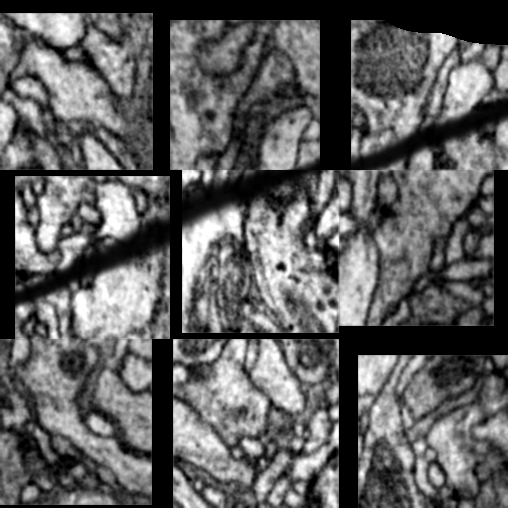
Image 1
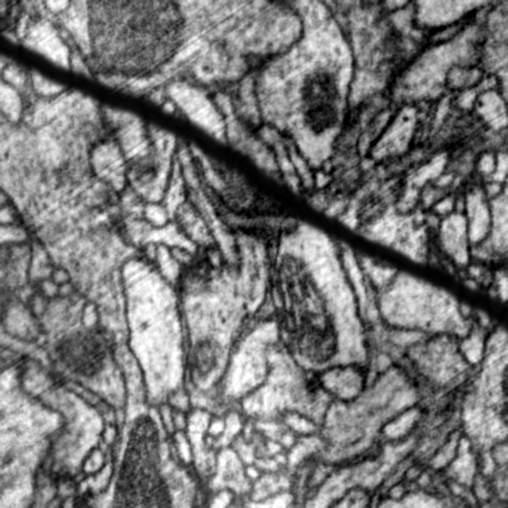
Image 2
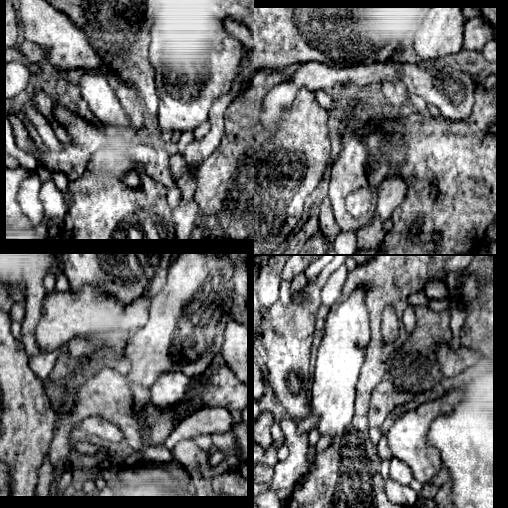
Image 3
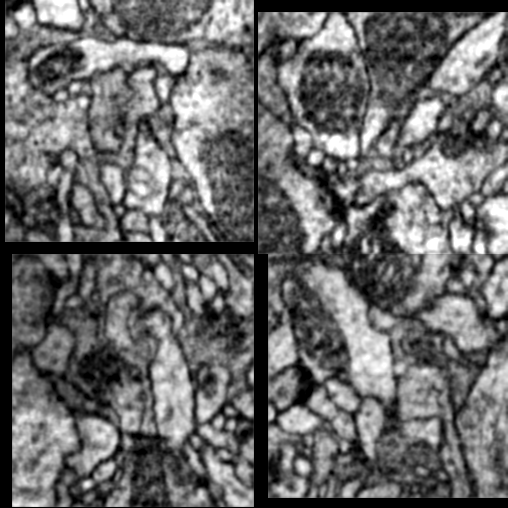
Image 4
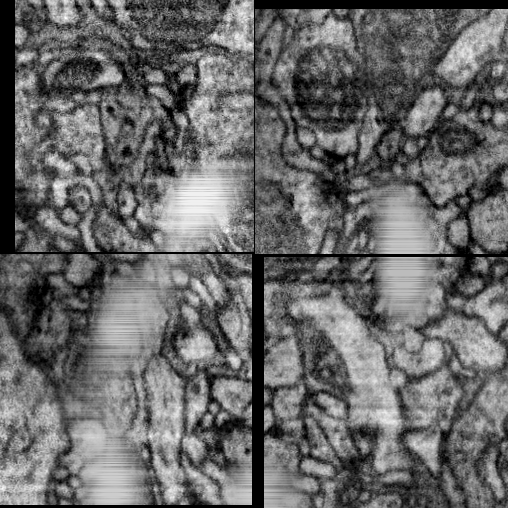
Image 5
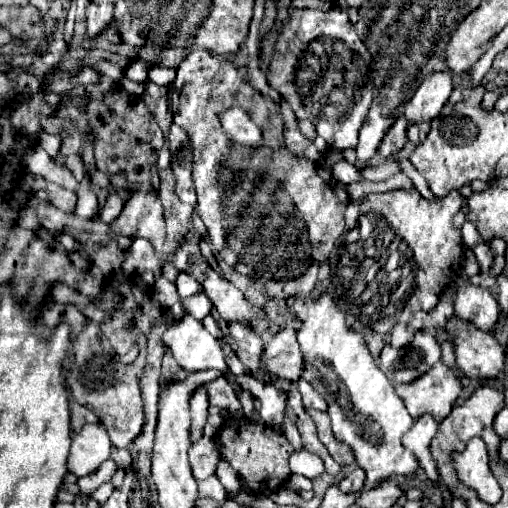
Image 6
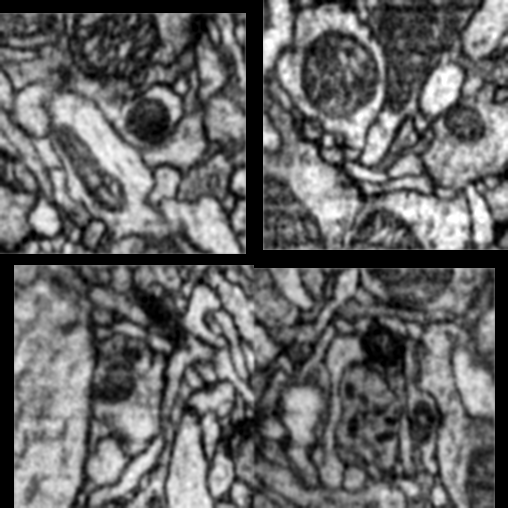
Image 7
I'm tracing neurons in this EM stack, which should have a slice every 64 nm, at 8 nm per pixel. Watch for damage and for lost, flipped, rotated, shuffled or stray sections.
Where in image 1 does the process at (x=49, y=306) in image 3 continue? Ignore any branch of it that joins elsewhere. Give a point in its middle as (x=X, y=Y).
(x=123, y=296)

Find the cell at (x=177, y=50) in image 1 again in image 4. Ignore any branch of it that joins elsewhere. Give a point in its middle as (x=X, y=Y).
(x=327, y=84)

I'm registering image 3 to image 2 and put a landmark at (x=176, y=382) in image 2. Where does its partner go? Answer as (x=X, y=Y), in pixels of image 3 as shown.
(x=321, y=395)

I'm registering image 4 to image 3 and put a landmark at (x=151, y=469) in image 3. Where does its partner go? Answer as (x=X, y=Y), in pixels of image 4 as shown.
(x=362, y=470)

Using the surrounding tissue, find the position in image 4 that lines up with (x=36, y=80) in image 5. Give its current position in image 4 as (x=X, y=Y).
(x=27, y=70)

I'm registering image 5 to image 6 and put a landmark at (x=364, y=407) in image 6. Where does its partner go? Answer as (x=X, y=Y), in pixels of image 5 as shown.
(x=374, y=409)

